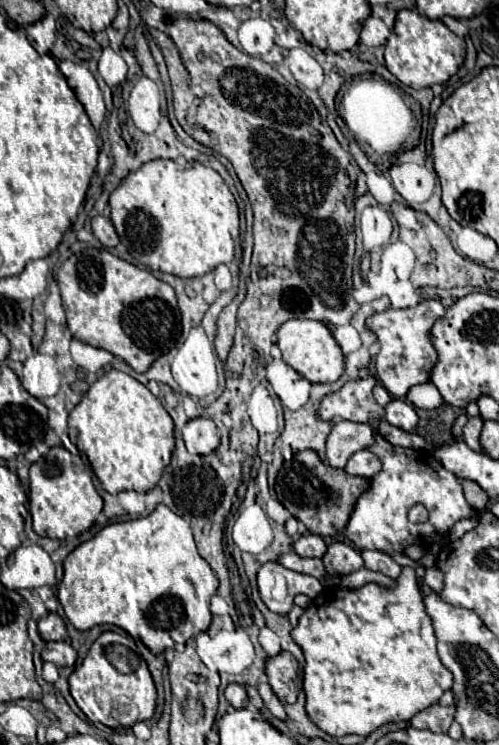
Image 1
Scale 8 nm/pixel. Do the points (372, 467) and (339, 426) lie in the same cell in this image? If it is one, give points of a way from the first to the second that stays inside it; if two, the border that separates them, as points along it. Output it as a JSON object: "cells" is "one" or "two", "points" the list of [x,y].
{"cells":"two","points":[[344,468],[348,459],[354,453],[369,449]]}

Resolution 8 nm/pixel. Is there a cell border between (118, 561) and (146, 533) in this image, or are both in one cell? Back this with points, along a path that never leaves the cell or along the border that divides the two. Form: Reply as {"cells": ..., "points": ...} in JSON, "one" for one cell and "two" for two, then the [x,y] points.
{"cells":"one","points":[[118,556]]}

